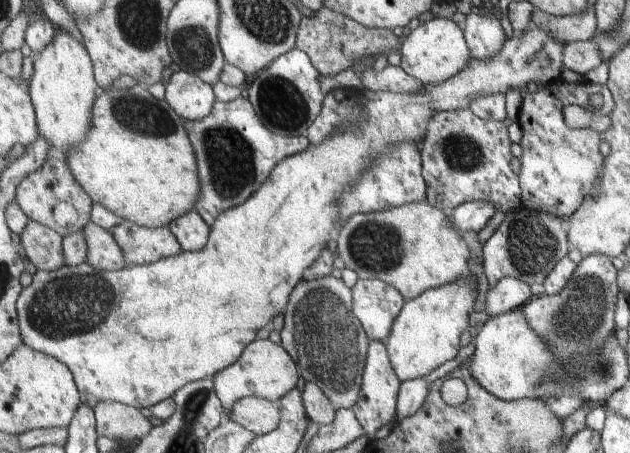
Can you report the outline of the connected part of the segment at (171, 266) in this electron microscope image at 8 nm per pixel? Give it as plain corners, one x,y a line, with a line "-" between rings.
532,26
526,29
517,37
507,37
504,41
503,47
490,58
480,60
472,57
471,63
463,68
458,75
454,75
450,79
446,79
443,83
424,84
424,88
415,93
395,93
392,91
374,91
373,89
363,88
359,92
359,101
363,109
362,122
358,127
348,127
336,131
331,138
324,139
323,143
316,144
310,143
305,151
298,152
298,154
287,156
282,162
274,166
274,170
270,176
264,181
264,184
242,204
227,209
222,215
216,219
216,222
211,227
209,234
209,241
202,250
194,252
182,251
176,256
159,260
158,262
145,265
126,265
122,270
114,272
104,272
98,270
90,263
82,263
76,266
64,265
57,271
38,271
36,270
33,275
32,283
23,288
22,294
19,296
17,303
17,311
19,312
19,323
23,342
29,344
33,349
40,352
45,352
64,364
67,364
73,375
75,381
79,386
82,396
86,393
90,394
90,398
94,397
98,401
114,401
130,405
131,407
150,408
152,405
165,401
166,399
174,398
175,392
186,384
214,377
223,371
225,368
231,367
232,364
238,362
238,359
243,355
246,347
258,338
258,332
265,328
270,320
274,320
276,316
280,316
287,308
287,304
291,298
291,294
295,288
304,280
303,276
306,271
322,256
322,253
328,248
333,247
335,240
340,234
341,227
341,210
340,204
343,196
348,192
359,180
365,171
368,171
373,161
377,157
384,157
386,153
391,150
391,145
398,145
399,142
412,141
420,142
425,141
427,137
428,127
435,116
446,111
463,111
470,108
472,102
479,96
490,96
496,93
502,93
520,89
522,86
530,88
536,87
538,84
544,86
550,84
552,81
562,80
564,64
564,51
565,42
547,33
538,26

